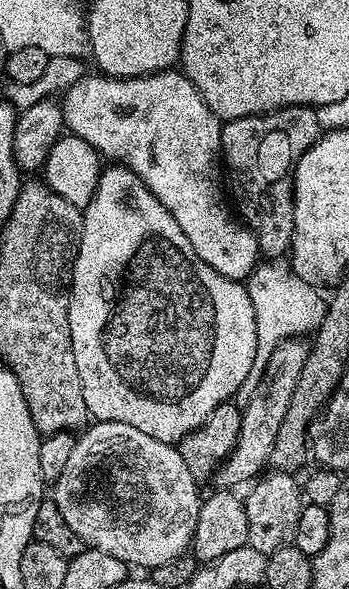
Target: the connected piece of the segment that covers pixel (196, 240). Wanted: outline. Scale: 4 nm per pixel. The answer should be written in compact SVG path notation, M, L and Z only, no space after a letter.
M160 70L147 76L122 78L94 75L81 77L61 96L66 131L93 146L100 157L108 156L111 159L108 161L133 170L133 174L137 174L137 178L141 178L141 182L145 182L147 189L155 195L157 202L173 214L177 226L181 226L185 238L189 238L189 246L193 246L197 258L201 258L205 266L213 266L217 274L230 280L246 281L260 263L261 253L250 228L239 222L227 224L228 201L221 183L221 121L209 110L197 86L193 86L191 79L179 70Z

